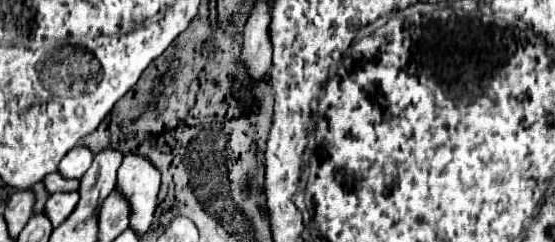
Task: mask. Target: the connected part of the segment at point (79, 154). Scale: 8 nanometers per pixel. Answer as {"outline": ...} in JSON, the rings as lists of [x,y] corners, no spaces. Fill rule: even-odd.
{"outline":[[[76,146],[70,150],[70,154],[66,154],[64,162],[60,162],[58,172],[64,174],[66,180],[72,180],[72,178],[80,180],[84,176],[84,172],[90,168],[92,158],[94,158],[94,154],[88,148]]]}

